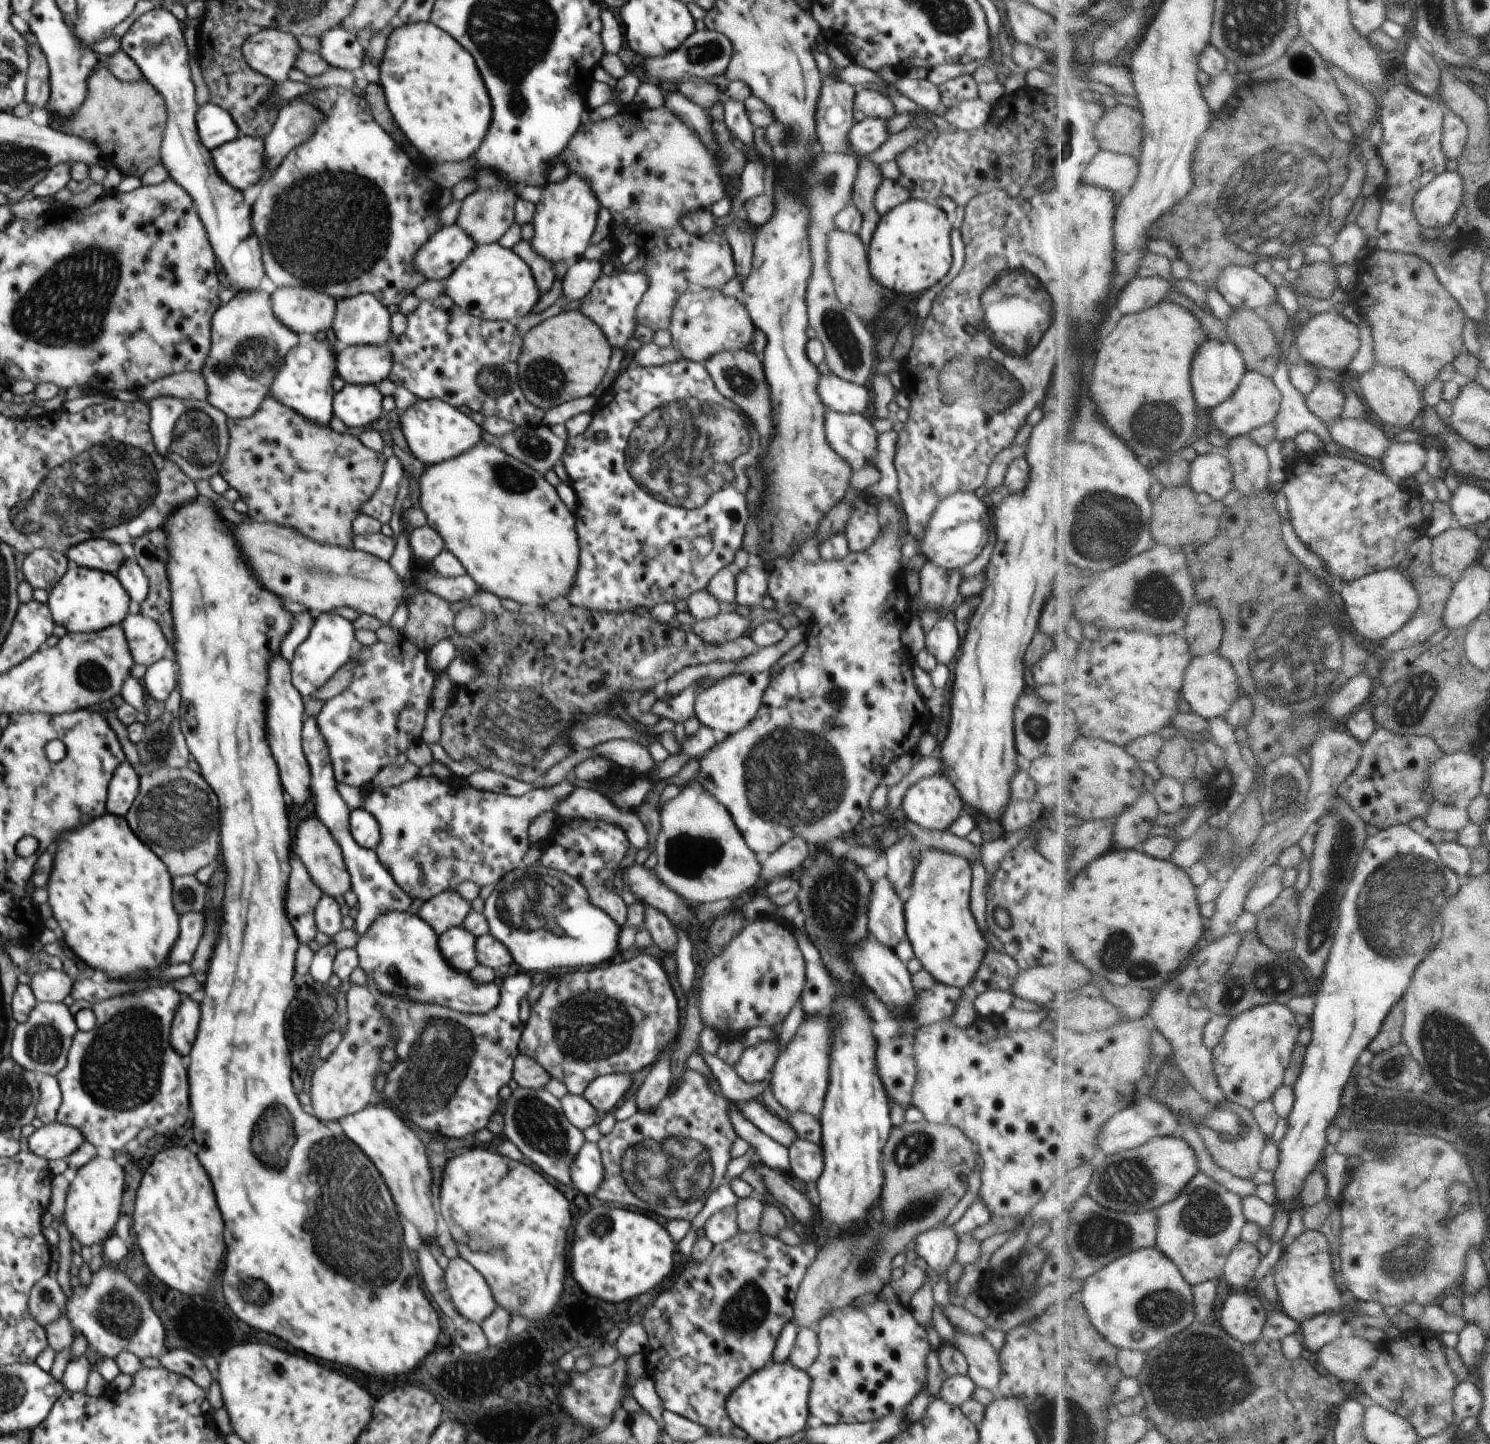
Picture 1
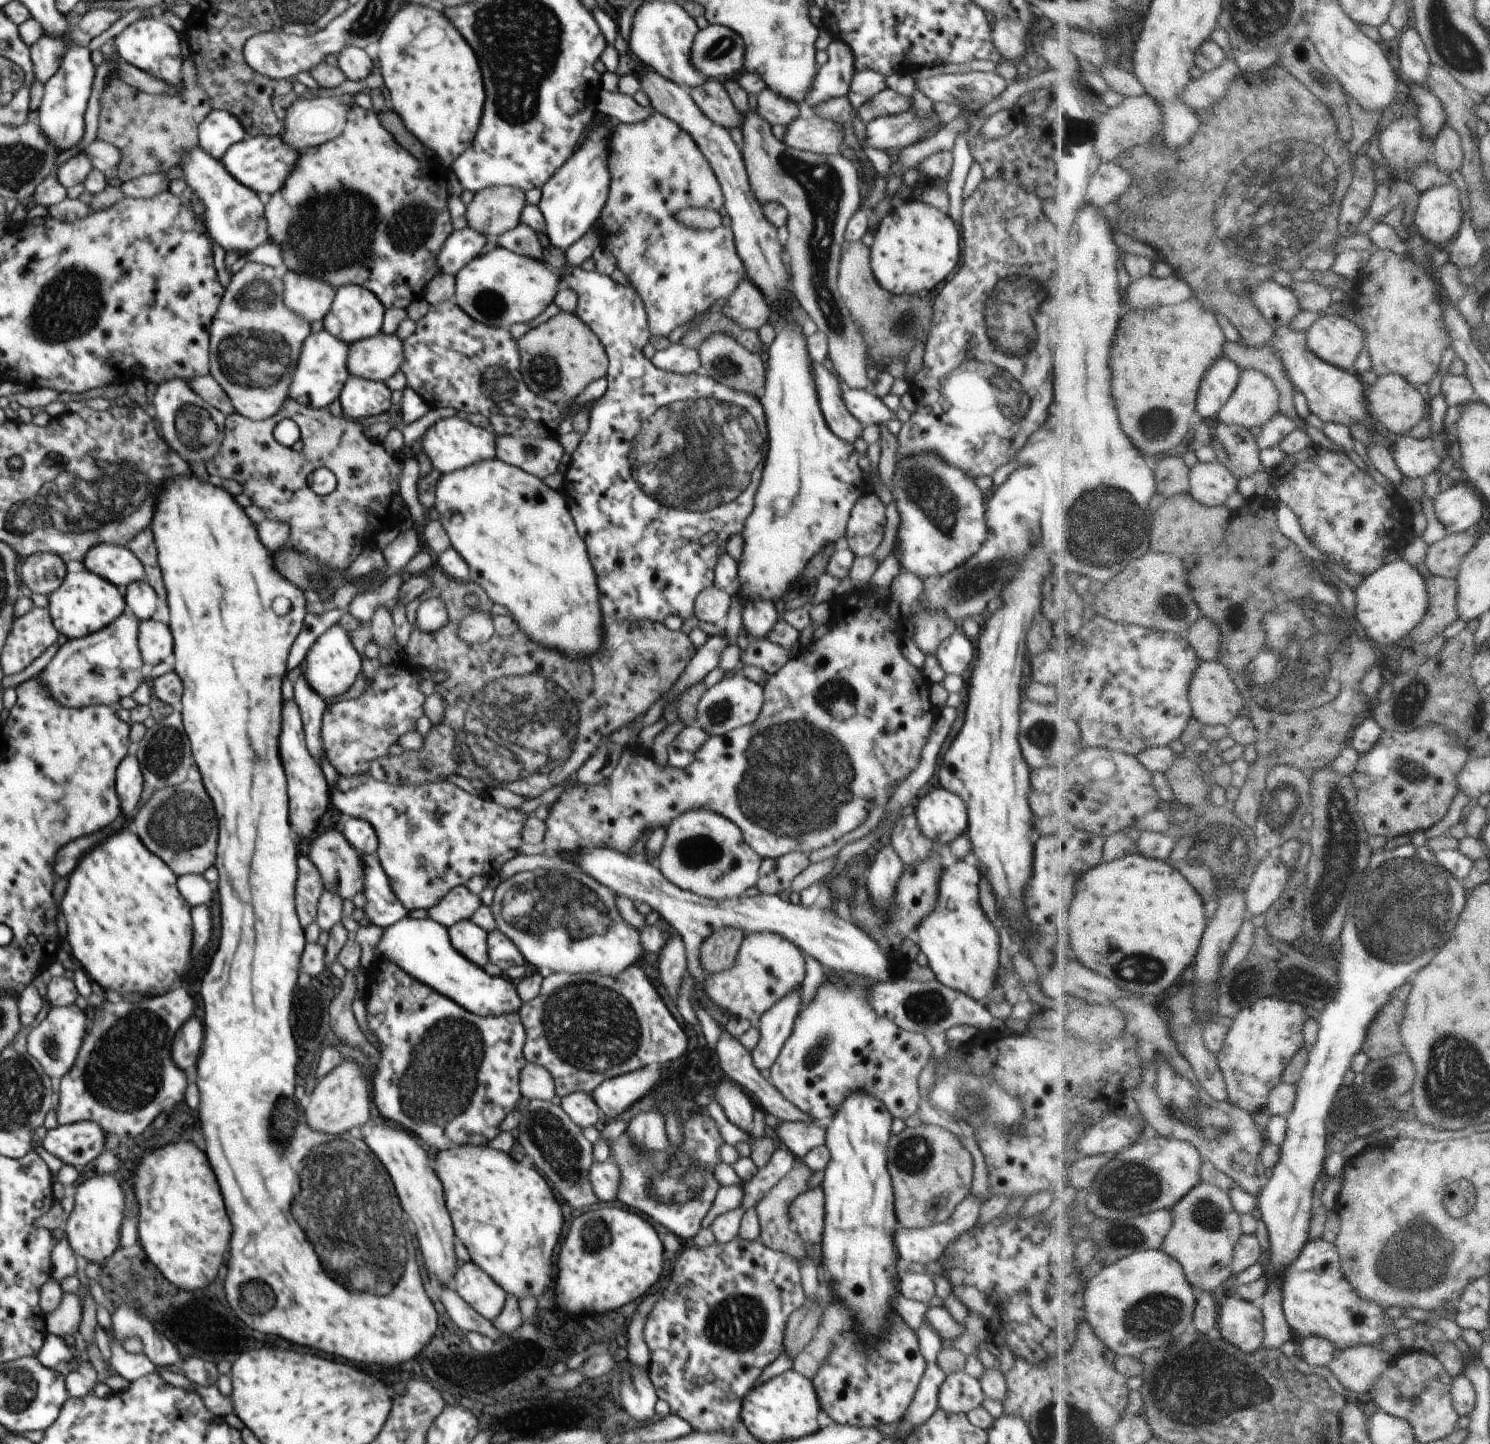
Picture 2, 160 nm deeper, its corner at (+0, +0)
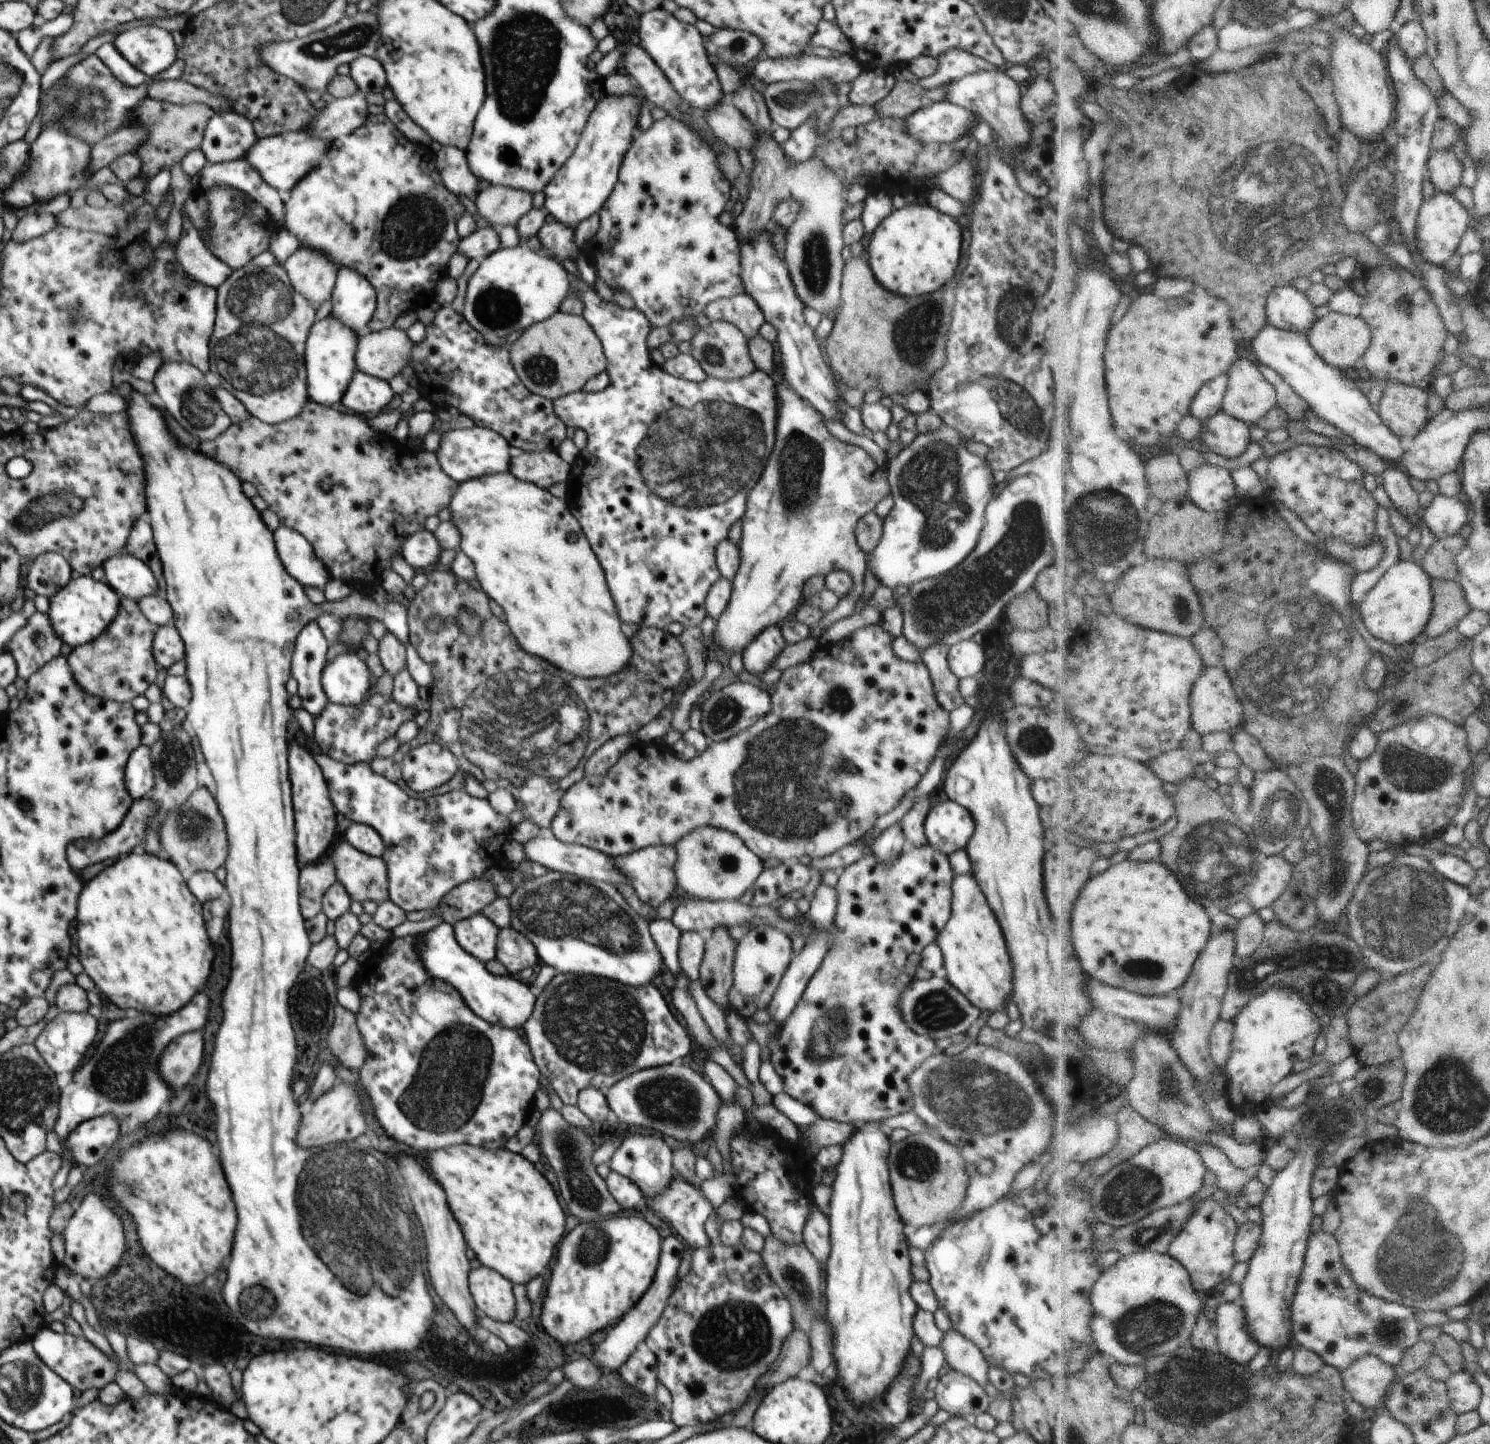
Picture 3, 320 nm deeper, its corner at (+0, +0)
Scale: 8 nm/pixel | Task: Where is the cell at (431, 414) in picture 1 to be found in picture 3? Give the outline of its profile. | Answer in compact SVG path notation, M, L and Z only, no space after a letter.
M474 425L469 429L446 430L437 450L437 459L442 470L460 484L486 475L508 473L514 453L515 450L499 432Z

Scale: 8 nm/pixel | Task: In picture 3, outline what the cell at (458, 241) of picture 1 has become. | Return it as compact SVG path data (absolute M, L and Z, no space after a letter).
M494 226L478 228L470 236L461 239L457 251L469 259L484 260L489 254L500 250L499 230Z

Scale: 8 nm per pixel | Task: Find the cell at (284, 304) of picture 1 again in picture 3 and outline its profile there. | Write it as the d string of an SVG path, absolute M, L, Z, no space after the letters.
M300 246L284 261L283 268L293 289L305 296L313 306L318 307L324 300L331 298L339 266L322 251Z

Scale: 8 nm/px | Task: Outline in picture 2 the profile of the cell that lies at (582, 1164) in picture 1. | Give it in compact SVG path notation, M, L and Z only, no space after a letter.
M612 1160L603 1163L593 1161L589 1172L593 1191L600 1201L614 1202L621 1185L619 1166Z

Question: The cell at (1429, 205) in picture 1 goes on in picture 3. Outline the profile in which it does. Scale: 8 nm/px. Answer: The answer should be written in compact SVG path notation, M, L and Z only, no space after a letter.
M1450 193L1436 194L1431 200L1425 201L1417 226L1417 241L1421 259L1444 267L1458 252L1466 232L1470 230L1474 218L1472 213Z

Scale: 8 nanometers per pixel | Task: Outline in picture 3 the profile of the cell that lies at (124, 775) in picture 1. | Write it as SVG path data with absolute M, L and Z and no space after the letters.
M140 745L128 759L124 769L124 782L133 800L148 797L155 785L151 748Z

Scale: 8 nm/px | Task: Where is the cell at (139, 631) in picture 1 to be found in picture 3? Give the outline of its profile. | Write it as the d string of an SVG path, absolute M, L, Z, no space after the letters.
M173 623L157 627L153 640L153 655L158 667L165 669L185 659L185 642Z

